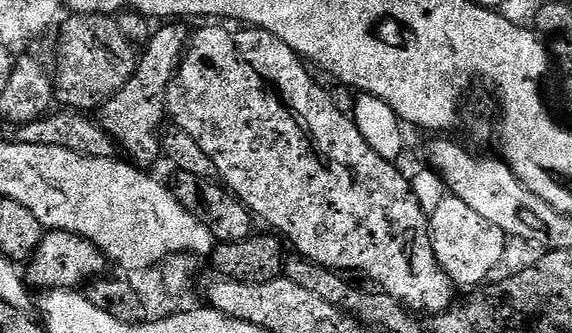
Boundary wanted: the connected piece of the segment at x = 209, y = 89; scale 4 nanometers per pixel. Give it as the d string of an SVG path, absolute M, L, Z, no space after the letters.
M220 26L224 28L204 28L201 30L197 36L193 35L191 37L190 43L184 53L184 59L180 61L180 68L176 72L176 77L171 80L168 84L168 110L167 115L172 116L176 121L174 121L175 127L181 128L186 134L190 134L190 138L194 138L194 142L198 142L198 146L202 146L202 150L206 150L206 154L210 154L210 158L214 162L217 173L222 177L224 175L223 183L226 185L229 192L233 196L238 197L238 199L247 206L248 211L255 214L257 217L260 216L269 224L269 229L275 230L289 245L293 244L295 251L305 257L307 261L312 261L316 264L321 264L323 267L331 268L335 270L343 271L364 271L366 275L372 280L373 285L379 286L387 295L392 295L393 298L404 304L404 307L411 310L413 313L421 314L420 312L432 312L431 314L439 314L441 312L447 312L449 308L453 307L454 301L452 300L458 293L457 285L453 284L452 279L448 277L442 270L442 266L438 266L438 258L434 254L432 249L432 234L430 231L430 216L424 212L422 206L419 205L418 198L415 197L414 190L412 189L411 179L407 175L405 177L402 173L396 169L397 165L391 160L382 158L378 154L374 154L374 150L370 150L370 146L362 138L362 134L358 130L355 120L352 119L351 115L347 111L344 112L335 104L334 101L328 97L329 93L321 87L316 80L312 81L312 76L307 72L304 67L306 67L305 61L301 57L296 55L294 50L290 50L290 46L286 46L286 42L282 42L278 38L274 38L274 34L269 32L264 32L260 28L254 28L251 26L241 27L239 30L241 32L231 32L231 27Z

